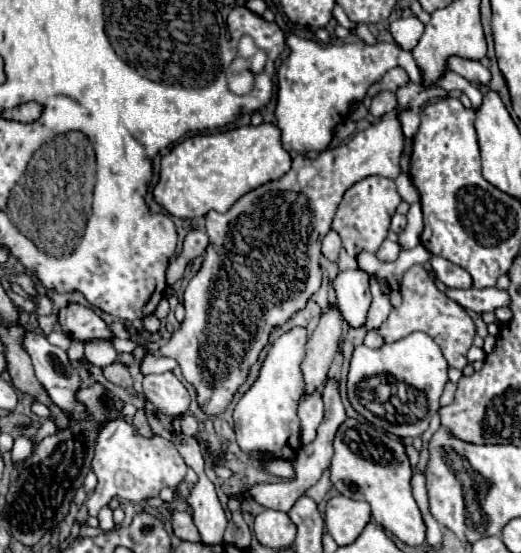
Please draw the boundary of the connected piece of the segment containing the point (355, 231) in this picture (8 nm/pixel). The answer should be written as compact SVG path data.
M365 177L359 183L355 183L347 193L343 195L343 201L337 207L335 219L331 229L341 237L345 251L355 257L359 251L371 251L375 253L383 239L387 237L391 217L395 215L397 205L401 203L401 195L397 193L395 181L387 177Z

